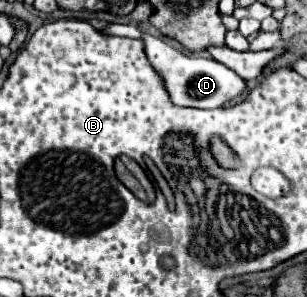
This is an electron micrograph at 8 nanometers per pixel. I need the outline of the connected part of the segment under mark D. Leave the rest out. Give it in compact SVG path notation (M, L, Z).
M109 25L103 29L107 35L117 35L117 37L131 37L131 39L141 39L145 43L145 55L153 67L153 71L161 73L161 81L165 83L165 91L169 99L175 105L181 107L197 107L197 109L215 109L225 105L227 101L235 99L245 91L245 81L231 71L229 67L217 63L215 59L209 57L199 57L199 55L187 55L181 53L179 49L167 45L163 39L157 39L149 33L143 33L137 25Z

